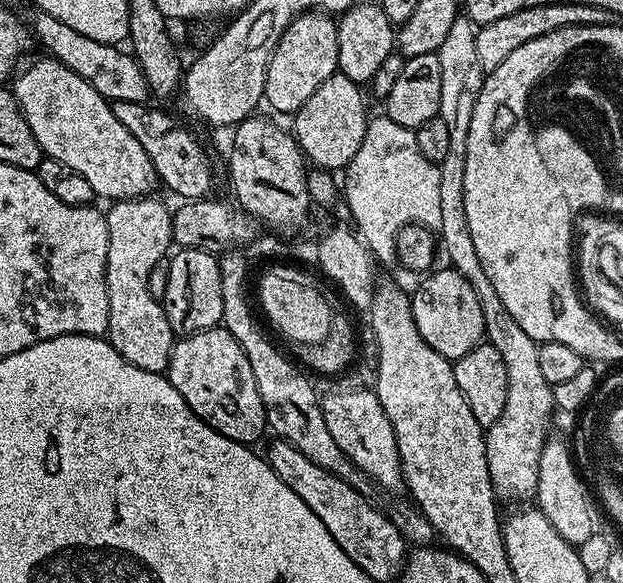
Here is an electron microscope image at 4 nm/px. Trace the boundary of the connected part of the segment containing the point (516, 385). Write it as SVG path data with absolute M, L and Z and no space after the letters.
M459 16L452 23L448 31L448 37L438 49L440 60L440 108L438 117L448 128L448 152L444 160L438 163L440 172L440 246L450 257L449 265L459 270L465 279L476 288L480 308L484 312L484 324L486 332L485 341L496 348L504 356L504 368L508 368L508 401L504 403L504 412L500 412L500 420L492 424L486 431L486 459L488 460L488 472L494 485L494 493L499 499L511 498L518 502L521 498L533 499L538 492L538 473L540 472L540 452L548 441L550 430L550 413L555 413L554 391L544 380L540 372L540 356L538 355L538 343L516 324L516 320L504 308L504 300L496 296L496 288L488 280L484 268L480 264L480 256L476 256L476 244L472 244L472 232L468 232L468 216L464 212L464 160L468 160L468 128L472 124L472 108L476 108L478 93L482 87L484 71L480 68L479 53L476 52L476 36L478 31L473 22L465 16Z

